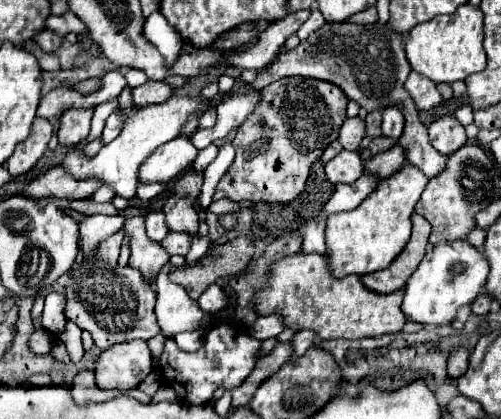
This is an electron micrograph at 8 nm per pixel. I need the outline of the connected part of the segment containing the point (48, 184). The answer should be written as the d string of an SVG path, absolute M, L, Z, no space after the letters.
M54 166L34 182L26 186L26 194L32 200L40 198L66 198L66 200L86 200L90 198L102 182L96 178L72 178L64 166Z

